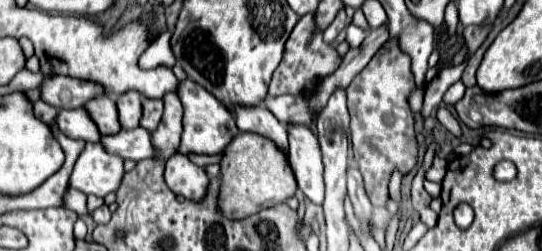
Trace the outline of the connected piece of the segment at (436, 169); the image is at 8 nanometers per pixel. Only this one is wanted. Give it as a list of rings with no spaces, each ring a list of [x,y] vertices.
[[[434,159],[430,171],[426,173],[428,181],[442,181],[446,175],[446,161],[444,159]]]

